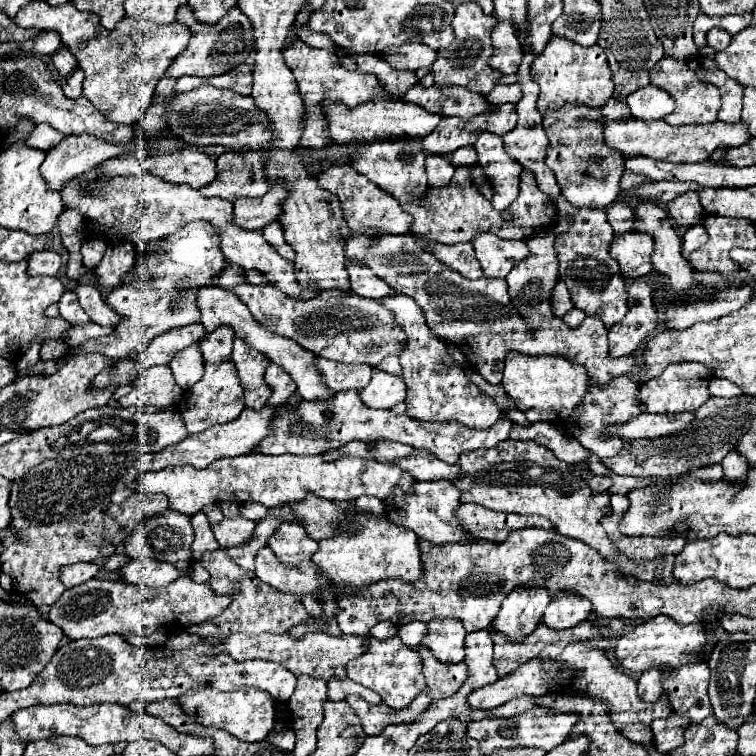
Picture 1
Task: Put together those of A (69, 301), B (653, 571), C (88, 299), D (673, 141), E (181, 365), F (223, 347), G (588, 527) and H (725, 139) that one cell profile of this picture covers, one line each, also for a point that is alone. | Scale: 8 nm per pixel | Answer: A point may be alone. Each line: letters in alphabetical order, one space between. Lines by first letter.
A
B G
C
D H
E
F

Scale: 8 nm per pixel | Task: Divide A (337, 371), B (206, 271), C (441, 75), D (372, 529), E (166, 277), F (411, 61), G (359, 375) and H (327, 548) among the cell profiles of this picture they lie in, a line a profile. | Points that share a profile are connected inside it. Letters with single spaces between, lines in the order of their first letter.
A G
B E
C
D H
F

